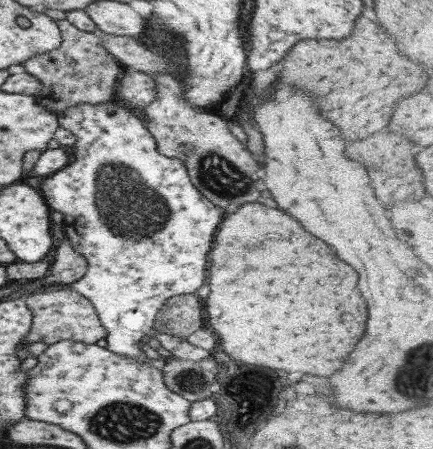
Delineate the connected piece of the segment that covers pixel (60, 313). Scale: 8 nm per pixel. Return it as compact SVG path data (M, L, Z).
M69 287L30 293L24 299L31 313L31 326L24 339L25 344L42 342L48 347L63 340L95 344L98 340L106 338L106 331L101 326L93 305Z

